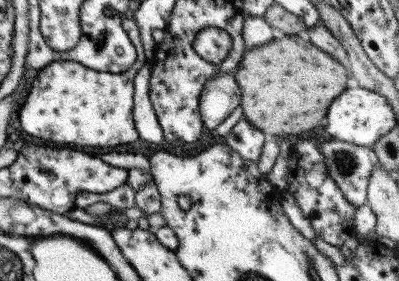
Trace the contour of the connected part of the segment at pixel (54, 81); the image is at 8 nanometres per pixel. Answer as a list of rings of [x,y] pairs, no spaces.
[[[123,18],[121,19],[121,27],[135,48],[137,54],[135,62],[125,72],[119,74],[91,70],[78,62],[68,60],[46,64],[39,69],[37,76],[33,78],[33,82],[30,84],[31,88],[26,95],[27,98],[21,104],[17,120],[23,133],[37,136],[42,140],[65,142],[65,144],[75,144],[75,146],[101,146],[101,148],[103,146],[119,146],[119,144],[127,144],[139,139],[133,125],[131,106],[133,106],[134,76],[146,64],[146,60],[135,20]]]

